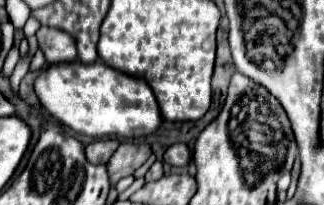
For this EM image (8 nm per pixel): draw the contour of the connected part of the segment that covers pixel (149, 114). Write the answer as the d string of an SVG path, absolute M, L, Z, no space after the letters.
M103 62L53 64L35 80L35 92L51 116L69 126L73 132L91 138L145 138L153 134L163 122L159 104L149 84L137 76L113 70Z

